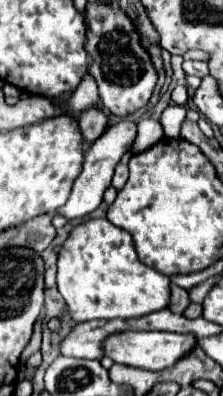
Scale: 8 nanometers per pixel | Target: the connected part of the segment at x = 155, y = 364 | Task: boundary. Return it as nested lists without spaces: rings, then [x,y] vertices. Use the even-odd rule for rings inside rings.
[[[122,331],[114,333],[106,339],[106,355],[114,363],[132,365],[140,369],[160,371],[166,367],[172,367],[176,361],[186,357],[196,347],[196,337],[190,333],[168,333],[168,331]]]

